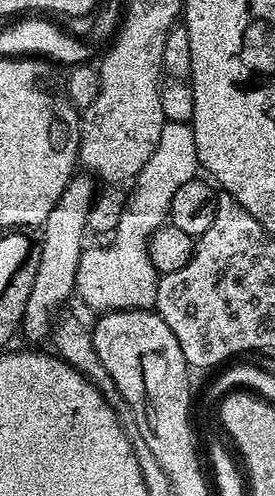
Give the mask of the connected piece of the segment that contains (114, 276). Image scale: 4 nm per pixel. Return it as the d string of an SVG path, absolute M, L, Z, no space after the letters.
M167 120L164 131L160 131L156 151L152 151L148 163L144 163L137 177L133 178L134 190L129 191L125 198L125 209L112 234L114 242L103 249L87 248L80 259L74 287L88 308L98 309L97 312L103 314L115 309L148 309L153 306L160 274L150 258L150 237L167 220L176 187L195 180L199 173L193 128L184 122Z

